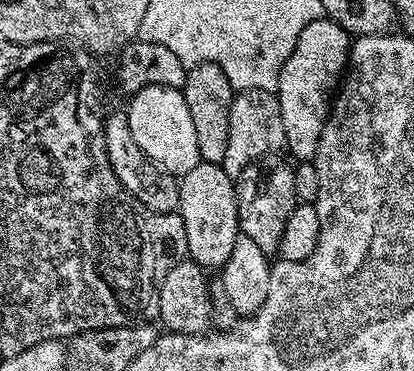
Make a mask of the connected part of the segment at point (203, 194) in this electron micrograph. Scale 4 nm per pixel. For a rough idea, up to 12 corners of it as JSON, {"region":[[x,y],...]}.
{"region":[[201,161],[179,178],[188,257],[209,270],[242,236],[237,182]]}

